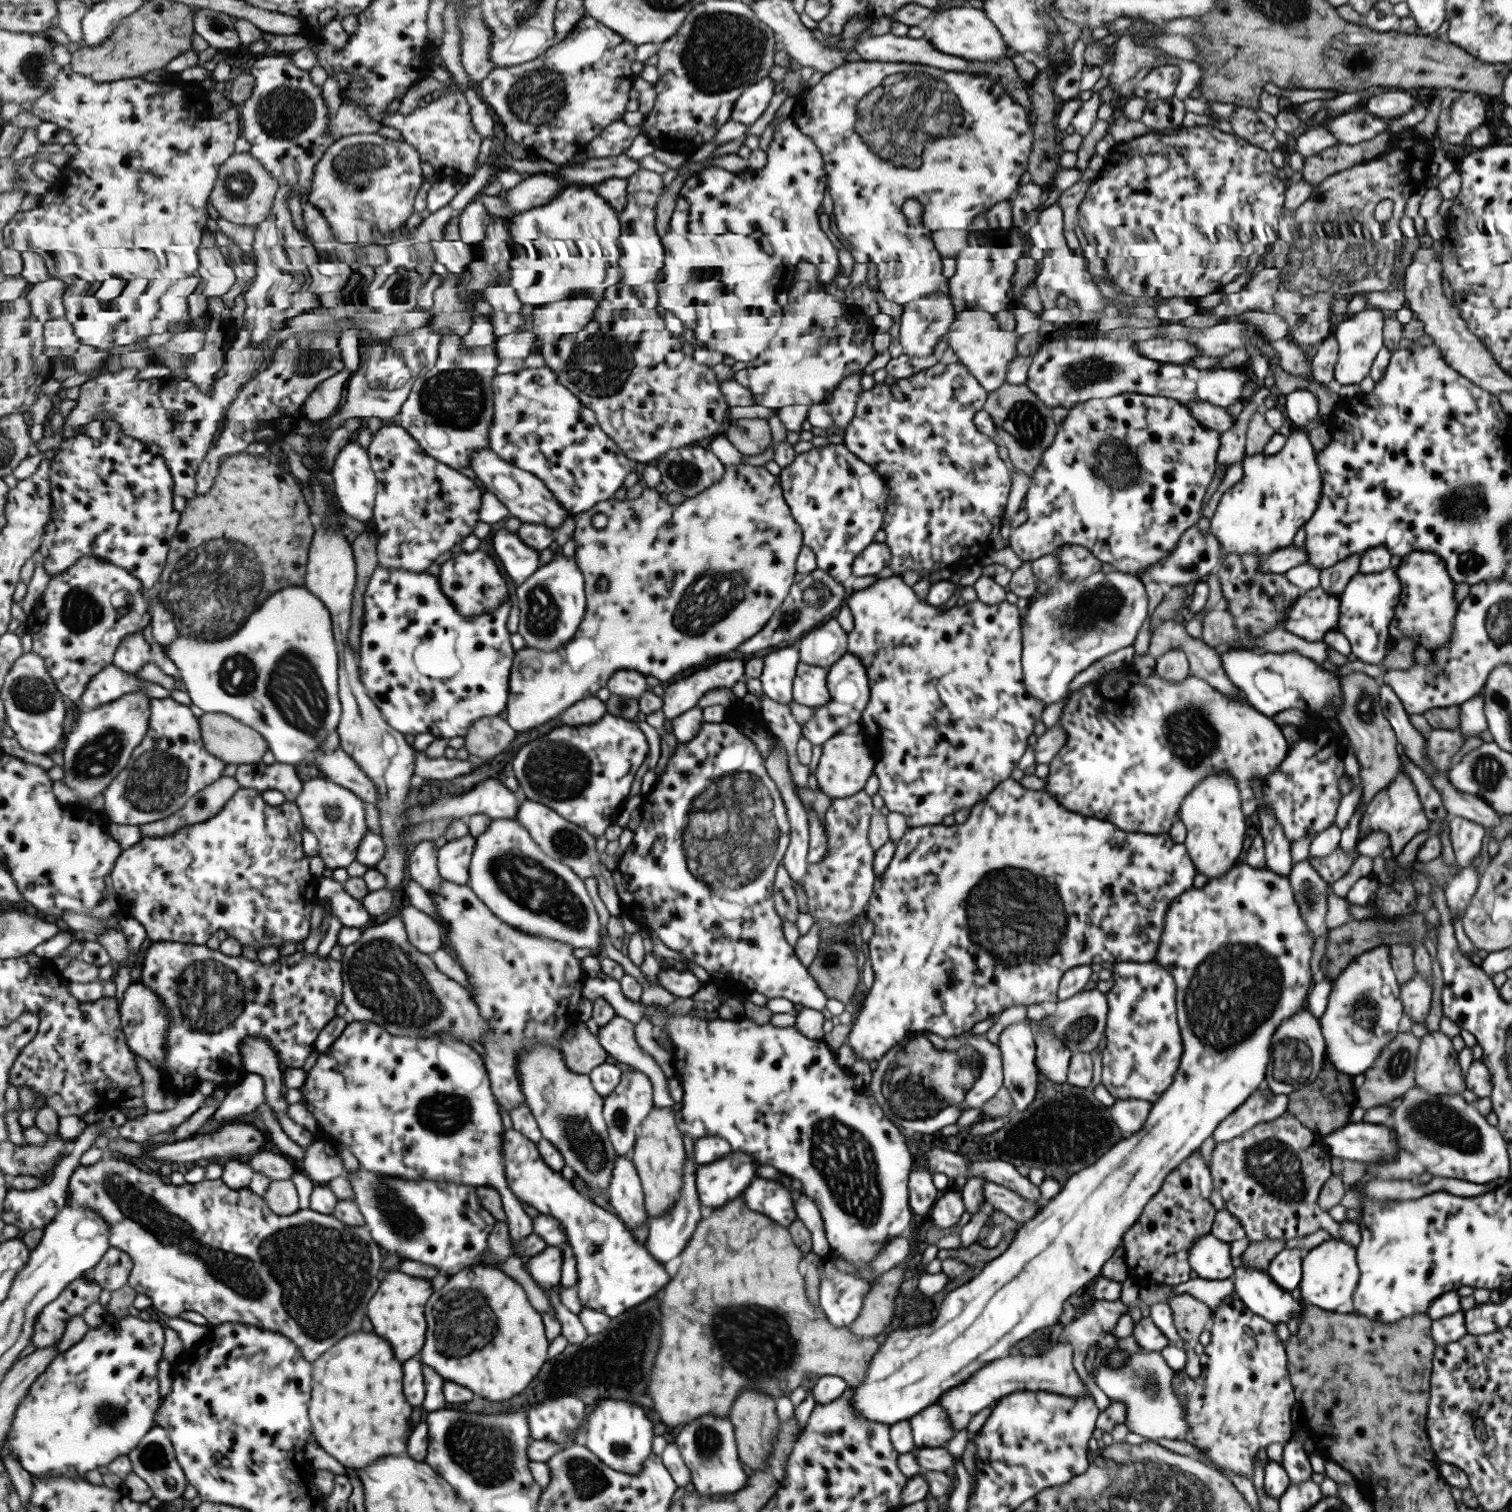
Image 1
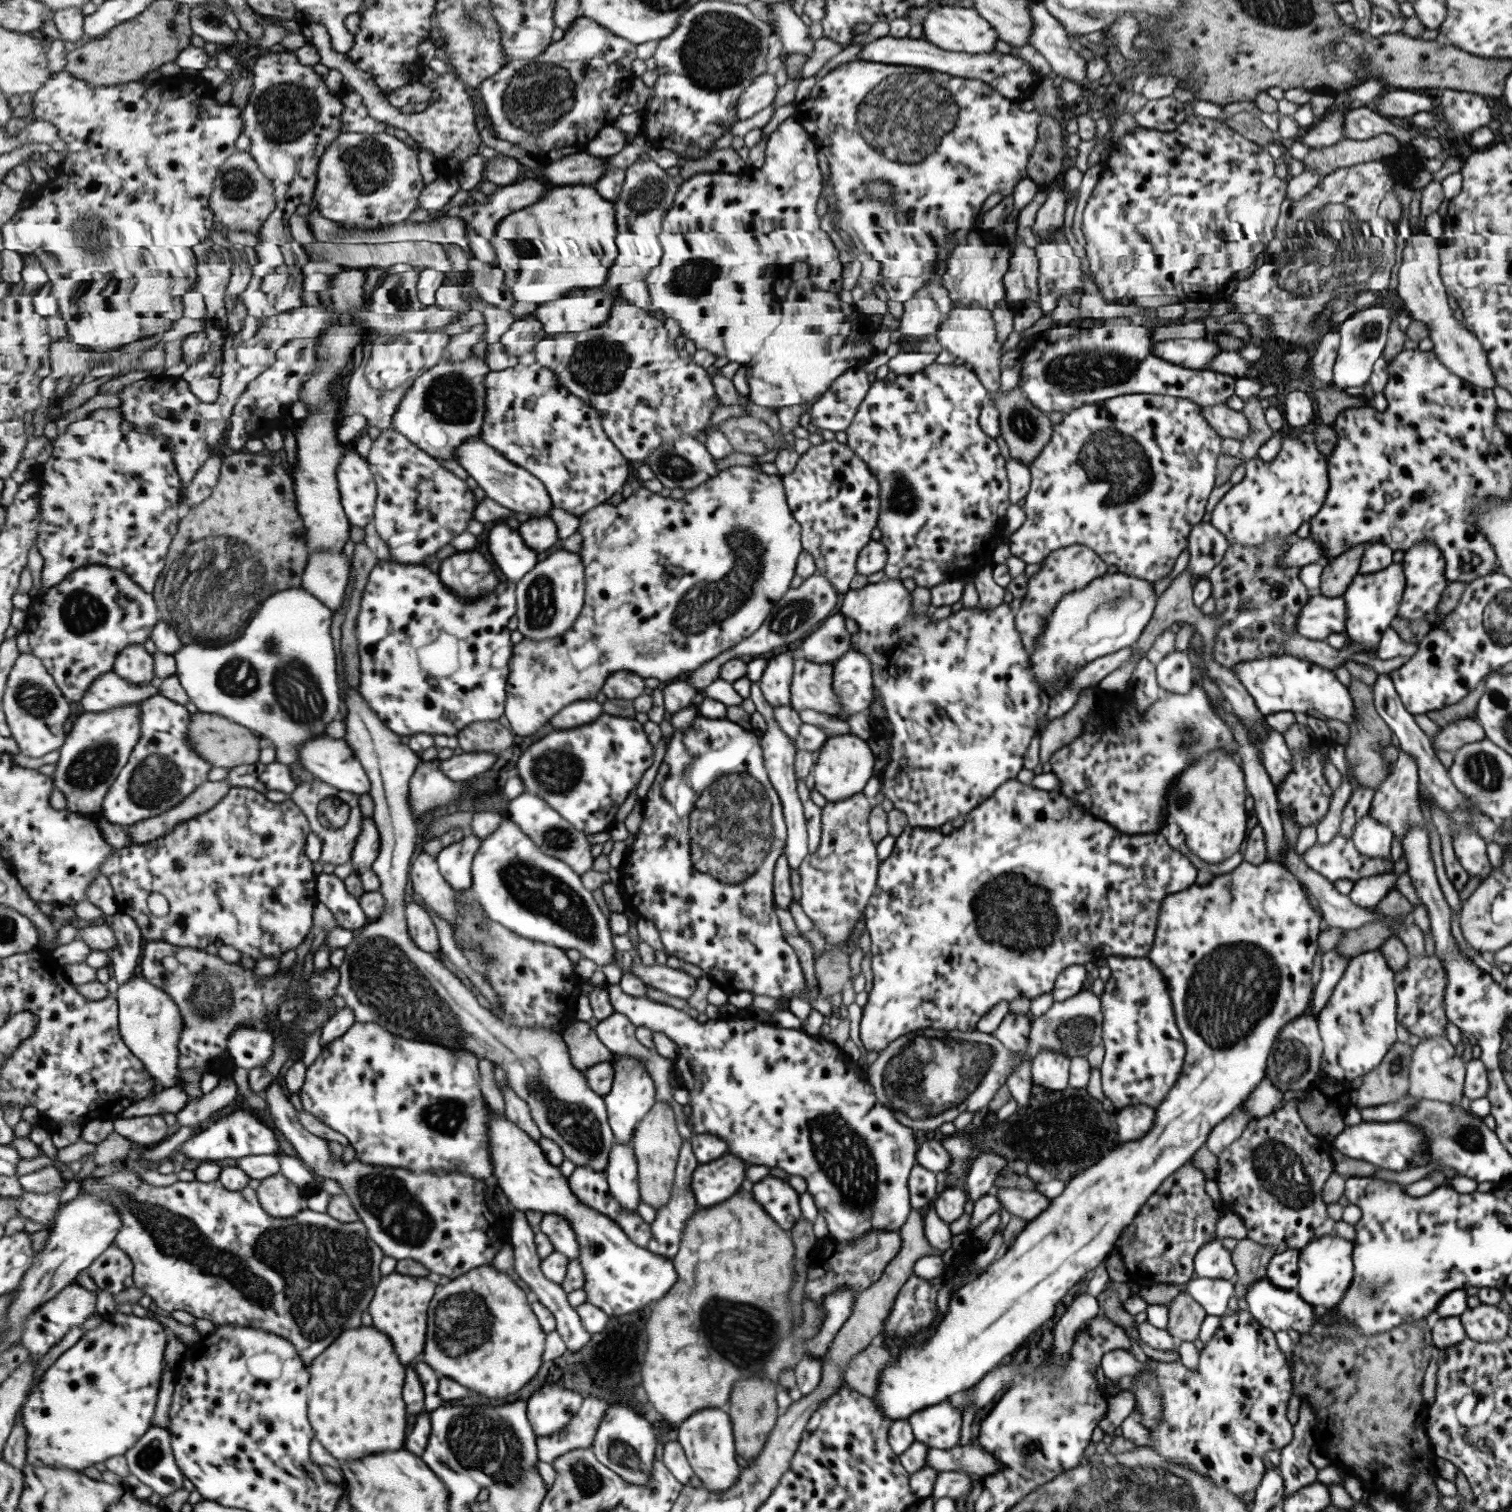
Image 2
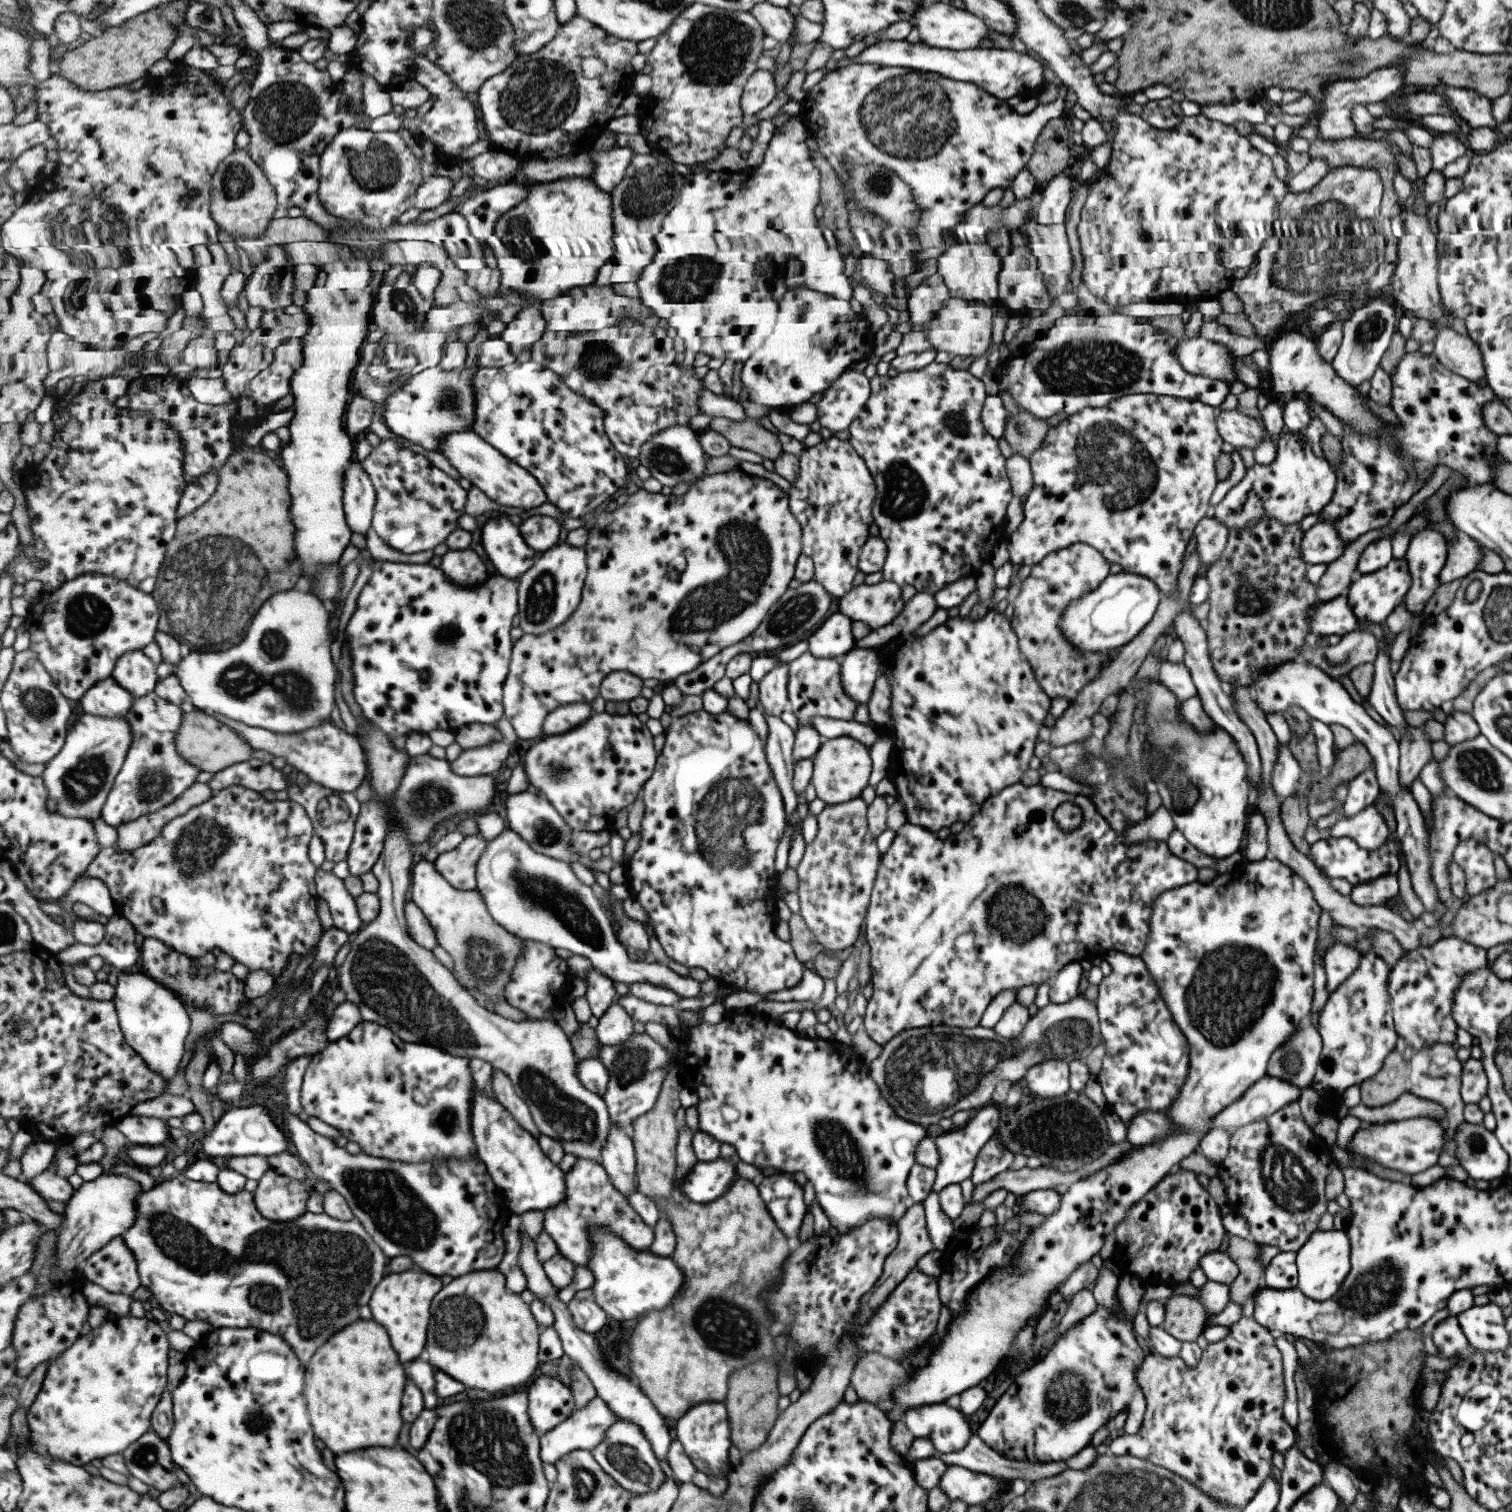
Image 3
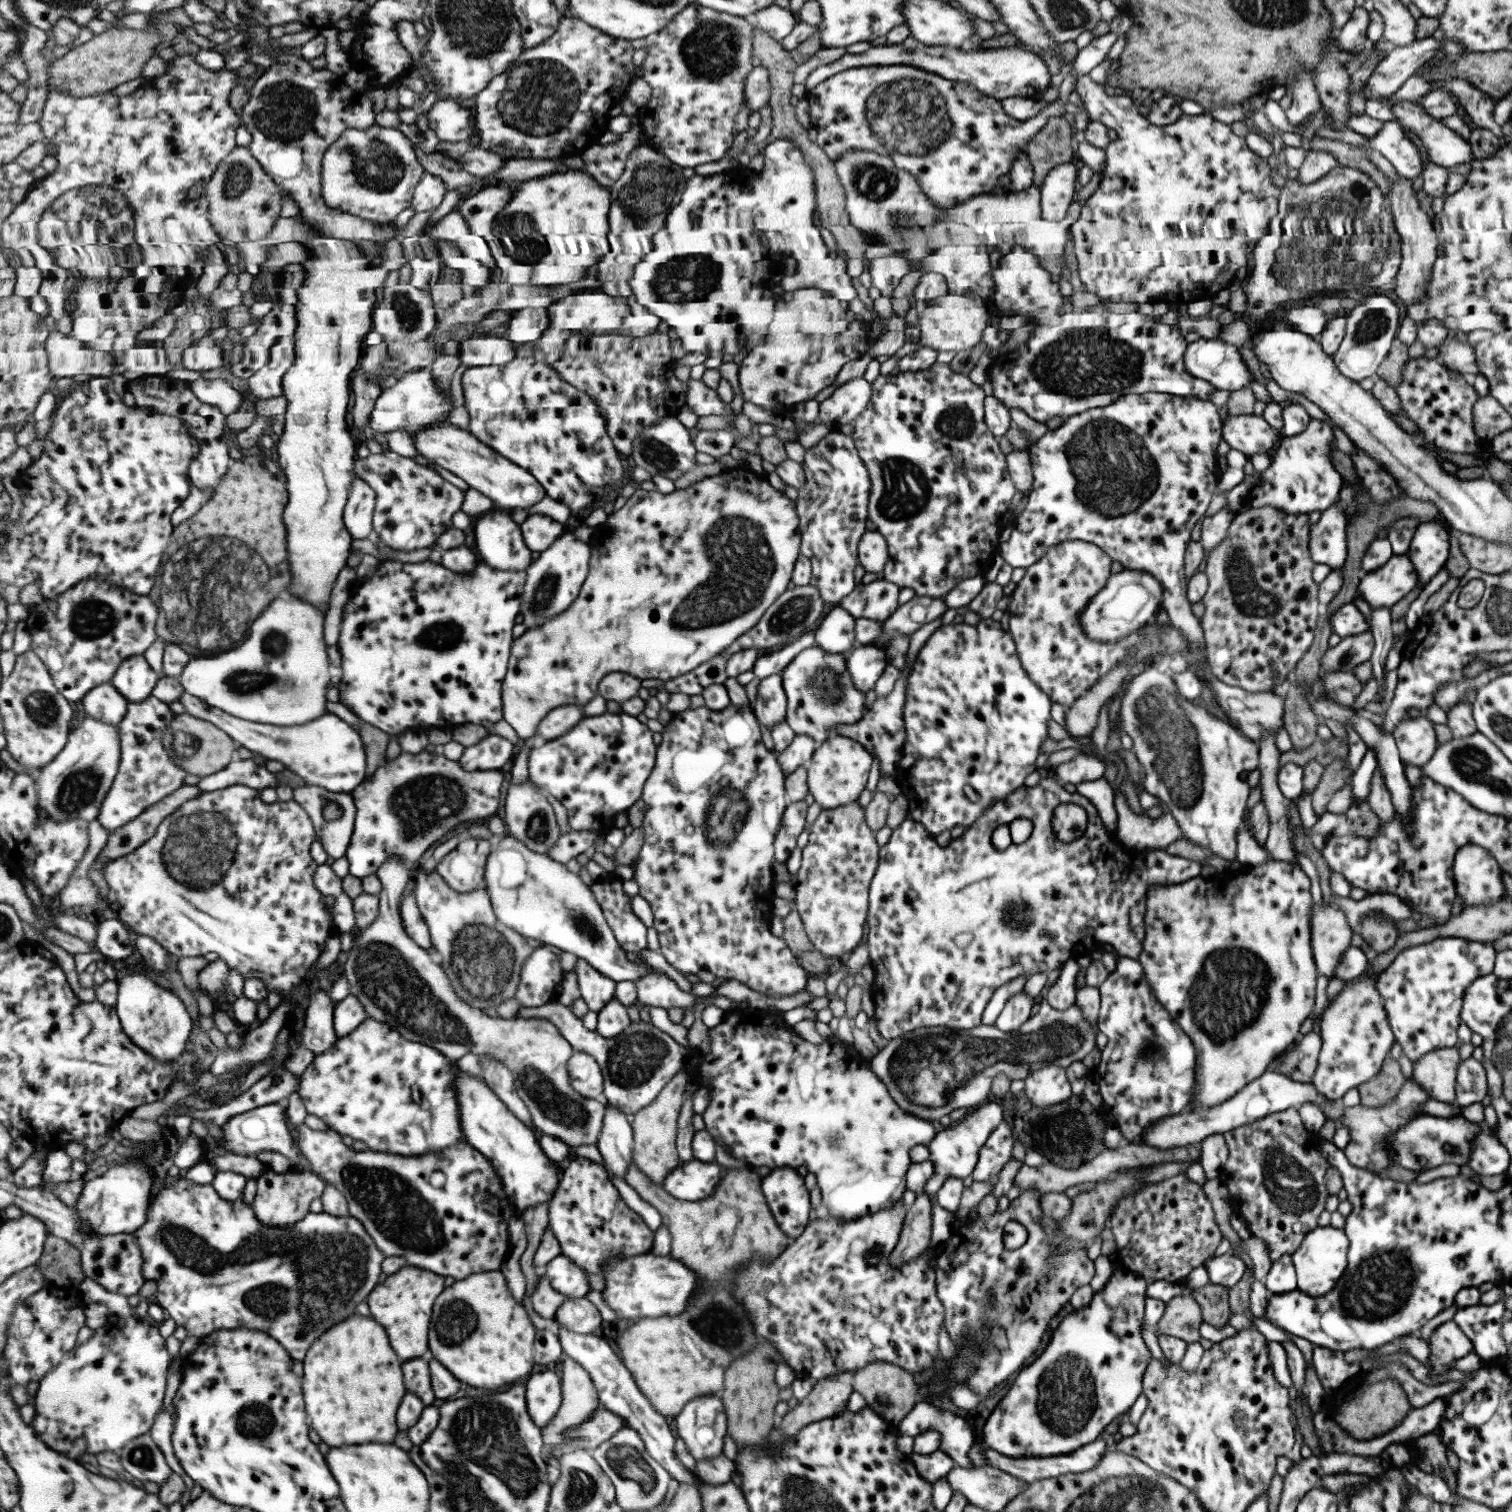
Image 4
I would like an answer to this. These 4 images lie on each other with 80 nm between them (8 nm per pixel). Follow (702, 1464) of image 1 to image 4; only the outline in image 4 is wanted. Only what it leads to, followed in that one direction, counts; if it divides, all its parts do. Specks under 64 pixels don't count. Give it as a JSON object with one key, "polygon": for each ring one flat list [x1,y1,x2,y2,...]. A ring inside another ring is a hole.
{"polygon":[[719,1396,693,1399,675,1419,678,1436,685,1440,697,1460,709,1461,722,1453,726,1414]]}

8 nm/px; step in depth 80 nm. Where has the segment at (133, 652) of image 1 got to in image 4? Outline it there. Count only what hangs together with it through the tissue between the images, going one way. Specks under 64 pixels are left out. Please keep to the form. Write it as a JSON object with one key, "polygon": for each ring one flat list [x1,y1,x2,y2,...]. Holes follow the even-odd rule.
{"polygon":[[135,655,121,663,112,683,131,703,143,702,153,695,161,677,149,666,145,656]]}

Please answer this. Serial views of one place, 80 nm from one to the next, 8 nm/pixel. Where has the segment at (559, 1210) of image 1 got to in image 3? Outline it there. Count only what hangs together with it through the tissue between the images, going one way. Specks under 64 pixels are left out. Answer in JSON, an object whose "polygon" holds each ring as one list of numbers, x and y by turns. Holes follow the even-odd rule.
{"polygon":[[474,1086,472,1098,472,1133,477,1154,485,1161,499,1189,507,1198,511,1214,546,1211,566,1198,566,1173,541,1148,540,1140,523,1128,496,1097,490,1098],[605,1225,591,1227,593,1259,589,1268,595,1273,593,1300,617,1320,633,1320,643,1314,665,1310,685,1285,684,1270,671,1257,655,1255,650,1250,637,1251]]}

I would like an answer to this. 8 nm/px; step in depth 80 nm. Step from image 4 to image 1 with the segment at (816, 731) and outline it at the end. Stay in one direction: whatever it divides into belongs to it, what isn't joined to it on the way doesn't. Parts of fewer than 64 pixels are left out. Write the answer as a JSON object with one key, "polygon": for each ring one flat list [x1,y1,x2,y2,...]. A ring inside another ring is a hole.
{"polygon":[[799,661,792,680,792,701,814,709,824,706,830,699,826,687,827,671,828,667,808,665]]}

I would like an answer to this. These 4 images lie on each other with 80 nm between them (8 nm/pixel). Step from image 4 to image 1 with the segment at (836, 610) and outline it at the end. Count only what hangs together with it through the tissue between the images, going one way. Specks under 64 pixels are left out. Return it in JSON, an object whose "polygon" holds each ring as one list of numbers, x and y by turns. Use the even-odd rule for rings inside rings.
{"polygon":[[834,615,811,629,794,645,799,661,818,667,830,667,846,653,846,632,839,626]]}

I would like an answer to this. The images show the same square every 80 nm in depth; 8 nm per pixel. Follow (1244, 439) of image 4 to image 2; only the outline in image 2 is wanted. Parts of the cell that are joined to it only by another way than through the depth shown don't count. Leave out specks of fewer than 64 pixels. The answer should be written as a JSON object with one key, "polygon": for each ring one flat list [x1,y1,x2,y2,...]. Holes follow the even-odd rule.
{"polygon":[[1226,405,1199,407,1207,424,1221,438,1232,438,1245,443,1250,439,1250,424,1244,414,1227,408]]}

